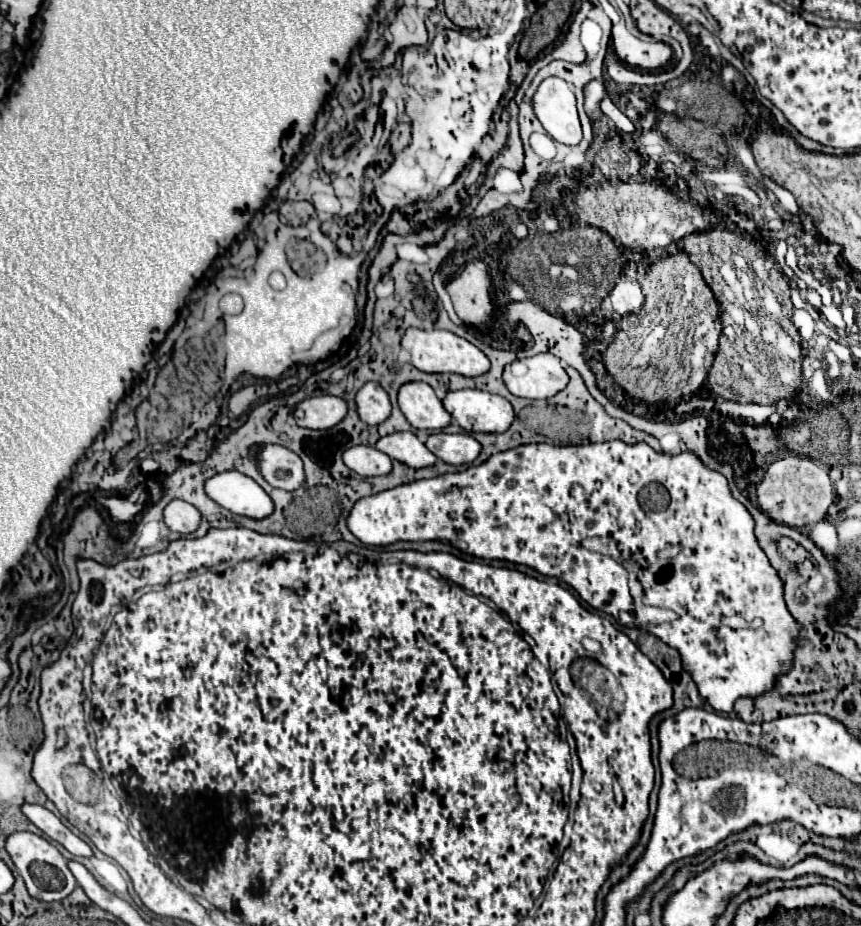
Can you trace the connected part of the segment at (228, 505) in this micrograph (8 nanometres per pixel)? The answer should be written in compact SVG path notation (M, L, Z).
M225 471L205 483L209 497L235 515L265 519L275 511L273 499L251 479L237 471Z

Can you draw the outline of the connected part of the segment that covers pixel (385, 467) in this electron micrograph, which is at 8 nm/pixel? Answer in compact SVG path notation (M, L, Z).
M357 445L343 453L343 461L349 469L363 477L377 477L377 475L389 475L393 469L393 459L375 447Z

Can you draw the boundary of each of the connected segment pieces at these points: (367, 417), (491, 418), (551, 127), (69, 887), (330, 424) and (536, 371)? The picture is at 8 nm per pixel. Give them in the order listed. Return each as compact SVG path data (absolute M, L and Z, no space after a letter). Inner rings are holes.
M365 383L359 389L355 401L357 401L359 417L367 425L379 425L391 415L389 395L381 389L379 383Z
M479 389L449 391L443 405L469 433L503 433L515 419L513 405L507 399Z
M549 77L539 85L533 97L535 115L545 131L563 145L579 145L583 131L577 117L575 93L569 83Z
M27 831L13 833L13 837L9 837L9 841L7 841L7 851L9 851L13 863L17 865L21 877L25 879L25 885L27 885L27 891L31 897L51 903L51 901L63 901L65 897L69 897L75 891L77 881L67 867L67 859L47 839L27 833Z
M321 395L305 399L295 407L297 425L307 429L333 429L347 415L347 403L341 397Z
M539 353L529 359L517 359L505 367L503 381L507 389L525 399L547 399L563 391L569 375L559 357Z

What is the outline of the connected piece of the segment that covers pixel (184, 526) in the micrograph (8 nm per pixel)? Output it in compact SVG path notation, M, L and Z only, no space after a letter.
M171 501L165 507L165 523L175 533L191 535L201 523L201 513L185 501Z

